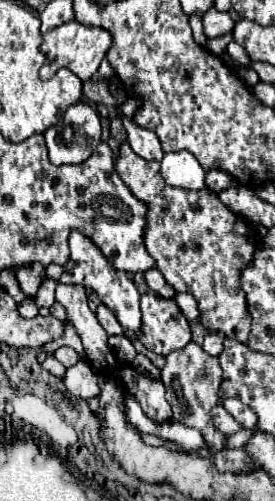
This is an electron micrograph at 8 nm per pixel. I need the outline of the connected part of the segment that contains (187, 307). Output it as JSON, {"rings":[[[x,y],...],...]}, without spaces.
{"rings":[[[178,293],[178,295],[174,297],[174,301],[178,303],[178,307],[182,309],[182,313],[186,315],[186,319],[188,319],[190,323],[198,321],[198,303],[194,301],[194,297],[190,297],[190,293]]]}

